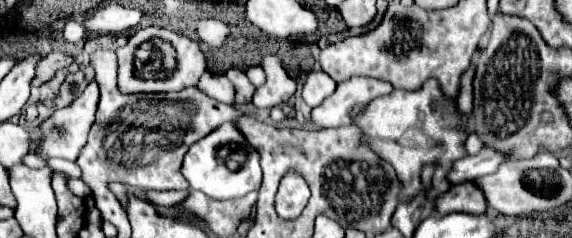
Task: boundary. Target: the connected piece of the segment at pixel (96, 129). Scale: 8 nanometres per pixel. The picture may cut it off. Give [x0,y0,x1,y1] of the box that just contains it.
[77,50,243,220]

